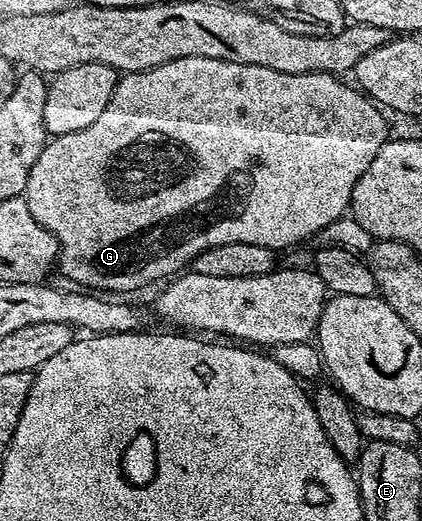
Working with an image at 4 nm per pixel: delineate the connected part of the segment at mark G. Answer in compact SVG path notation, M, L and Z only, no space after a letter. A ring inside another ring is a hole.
M176 58L164 66L156 66L147 72L131 72L123 75L108 106L100 113L100 118L84 130L72 134L47 139L32 174L28 176L24 199L32 218L40 222L44 230L51 232L58 240L57 267L71 280L71 285L86 290L101 290L106 294L126 294L134 292L145 284L165 281L181 273L194 260L216 246L228 246L228 242L252 242L256 246L268 246L275 250L290 248L301 240L317 237L324 226L341 220L347 215L356 182L360 174L372 166L372 158L380 154L380 146L388 139L383 109L357 87L345 84L345 79L328 72L309 72L306 76L293 76L264 66L237 64L216 58Z

